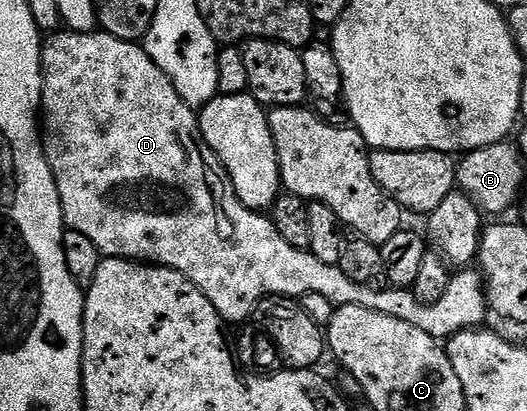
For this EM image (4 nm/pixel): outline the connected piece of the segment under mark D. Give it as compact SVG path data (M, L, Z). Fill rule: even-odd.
M62 30L51 35L42 46L40 135L48 166L52 166L56 178L56 190L60 190L67 229L84 234L84 238L101 250L103 257L145 262L184 274L216 306L223 321L231 320L234 324L249 321L255 306L266 296L300 298L309 292L324 294L335 306L355 304L400 318L439 342L468 328L479 327L488 316L481 271L462 270L451 275L444 298L425 305L416 299L413 291L386 286L383 292L377 292L370 284L352 282L337 264L320 262L310 251L288 246L269 215L253 212L236 198L224 166L202 141L195 109L178 97L168 74L152 62L141 43L118 40L101 30Z

